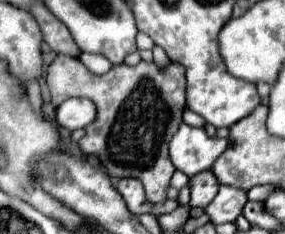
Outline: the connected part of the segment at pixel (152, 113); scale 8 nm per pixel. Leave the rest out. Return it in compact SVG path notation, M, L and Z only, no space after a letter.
M55 56L55 60L49 66L49 76L47 76L47 86L51 92L53 100L67 100L67 98L89 98L97 106L97 116L93 124L85 128L85 136L79 140L79 148L83 154L95 156L103 162L103 166L109 170L111 178L139 178L145 186L147 200L149 202L161 202L165 200L165 190L169 186L171 174L175 172L175 166L169 160L169 142L177 128L183 122L183 110L185 110L185 72L181 64L171 62L165 68L159 68L155 62L145 62L141 60L137 66L113 66L107 74L97 76L91 74L79 58L71 56Z

